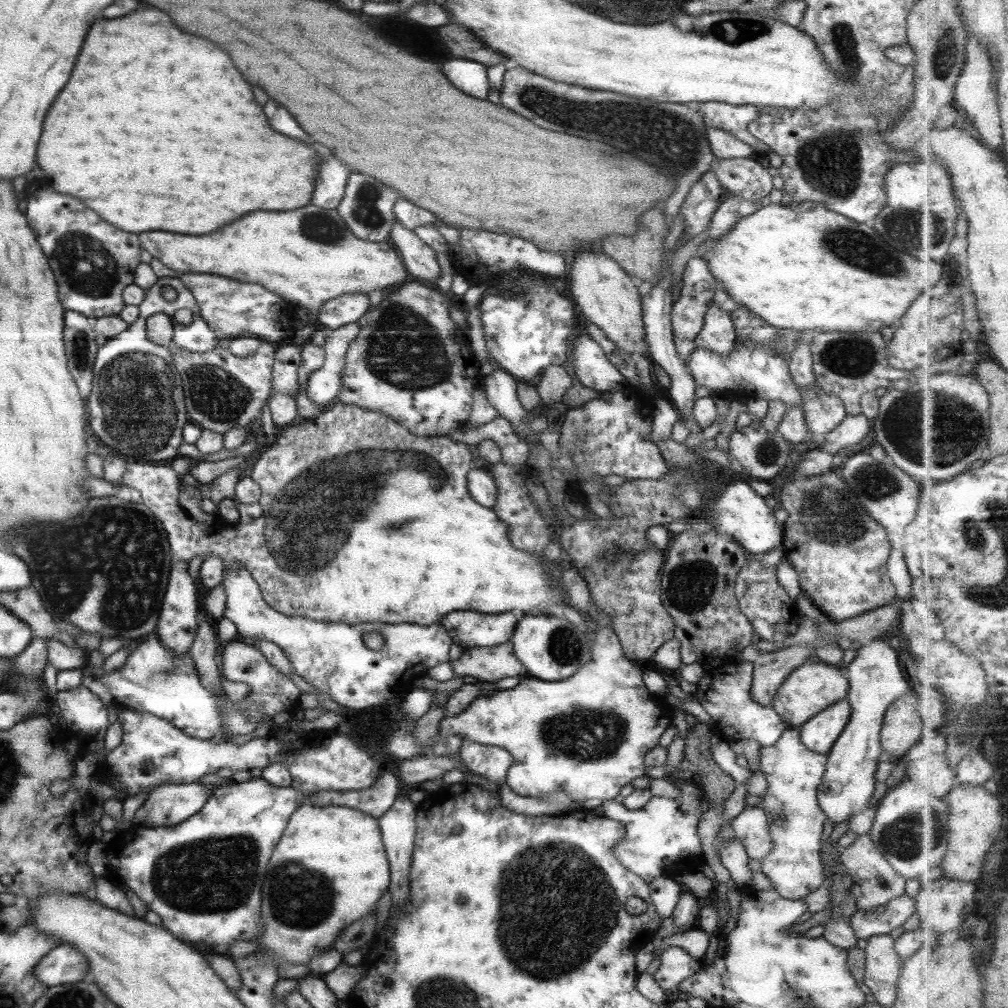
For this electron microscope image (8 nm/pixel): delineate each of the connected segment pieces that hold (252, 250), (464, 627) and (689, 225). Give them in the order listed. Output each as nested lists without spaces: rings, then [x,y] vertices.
[[[311,203],[301,206],[291,212],[249,212],[247,216],[235,220],[229,226],[219,228],[217,232],[201,236],[179,236],[179,234],[169,234],[169,232],[145,232],[139,234],[140,248],[149,252],[153,259],[157,259],[159,252],[159,262],[169,269],[175,269],[181,273],[203,273],[233,280],[241,280],[244,284],[257,284],[265,290],[280,296],[286,302],[293,302],[295,307],[305,308],[311,317],[308,323],[297,329],[288,340],[289,343],[302,346],[309,343],[313,331],[320,328],[317,322],[317,312],[323,302],[337,298],[337,296],[349,294],[349,292],[361,292],[369,294],[373,290],[379,290],[384,294],[403,285],[407,280],[407,271],[400,261],[397,250],[389,244],[388,240],[381,242],[371,242],[369,240],[357,238],[339,217],[338,212],[317,208]]]
[[[449,612],[440,619],[452,643],[463,648],[497,646],[509,640],[517,620],[511,612],[477,614],[477,612]]]
[[[711,171],[702,173],[685,196],[679,214],[683,216],[684,234],[696,235],[705,230],[710,223],[710,216],[715,212],[721,201],[730,196],[715,178]]]

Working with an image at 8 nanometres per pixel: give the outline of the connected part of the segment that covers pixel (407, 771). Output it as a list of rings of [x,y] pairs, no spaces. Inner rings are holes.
[[[427,754],[402,761],[398,766],[399,782],[401,785],[421,783],[427,780],[440,779],[440,777],[455,769],[458,764],[446,756]]]

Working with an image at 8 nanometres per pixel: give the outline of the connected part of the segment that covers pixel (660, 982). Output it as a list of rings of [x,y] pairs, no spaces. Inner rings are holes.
[[[677,946],[667,947],[658,956],[659,968],[652,975],[655,984],[664,990],[675,990],[685,978],[692,976],[700,968],[702,962],[691,958]]]

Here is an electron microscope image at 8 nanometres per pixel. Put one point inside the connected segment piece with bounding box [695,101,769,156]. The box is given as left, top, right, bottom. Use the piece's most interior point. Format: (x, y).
(733, 119)

